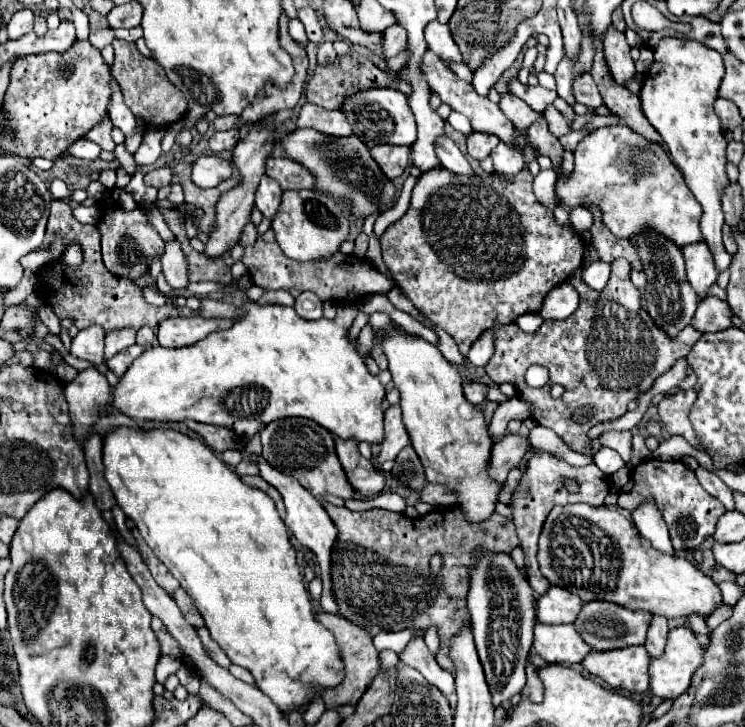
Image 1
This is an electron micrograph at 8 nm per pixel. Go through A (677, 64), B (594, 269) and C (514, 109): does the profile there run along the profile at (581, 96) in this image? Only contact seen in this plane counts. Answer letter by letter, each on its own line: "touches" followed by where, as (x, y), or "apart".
A: apart
B: apart
C: apart

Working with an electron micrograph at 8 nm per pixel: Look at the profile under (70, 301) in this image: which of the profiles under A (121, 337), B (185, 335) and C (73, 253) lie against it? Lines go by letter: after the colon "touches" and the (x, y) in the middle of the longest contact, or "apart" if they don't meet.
A: touches (121, 329)
B: touches (160, 322)
C: touches (81, 255)

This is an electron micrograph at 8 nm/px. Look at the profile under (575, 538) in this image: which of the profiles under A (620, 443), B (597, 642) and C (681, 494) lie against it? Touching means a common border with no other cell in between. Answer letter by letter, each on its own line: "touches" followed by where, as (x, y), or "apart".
A: apart
B: touches (614, 602)
C: touches (624, 508)

